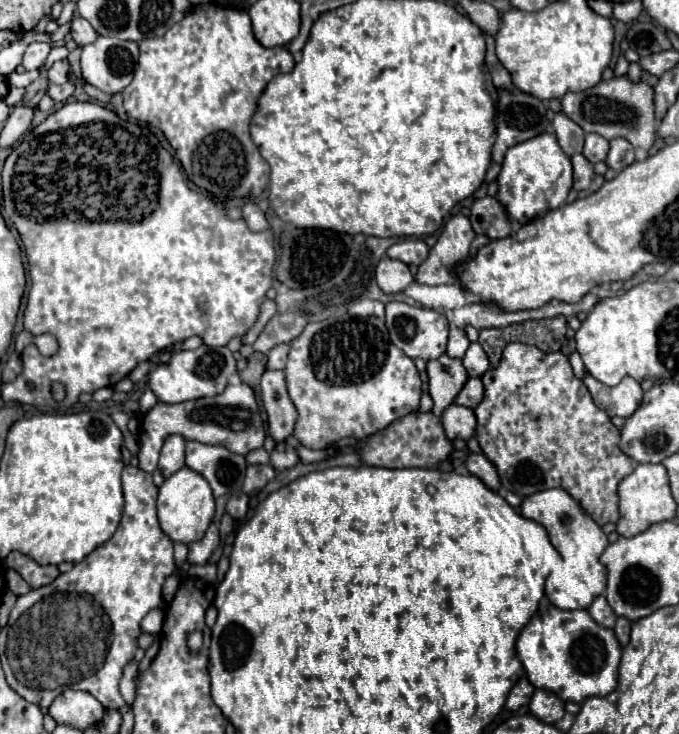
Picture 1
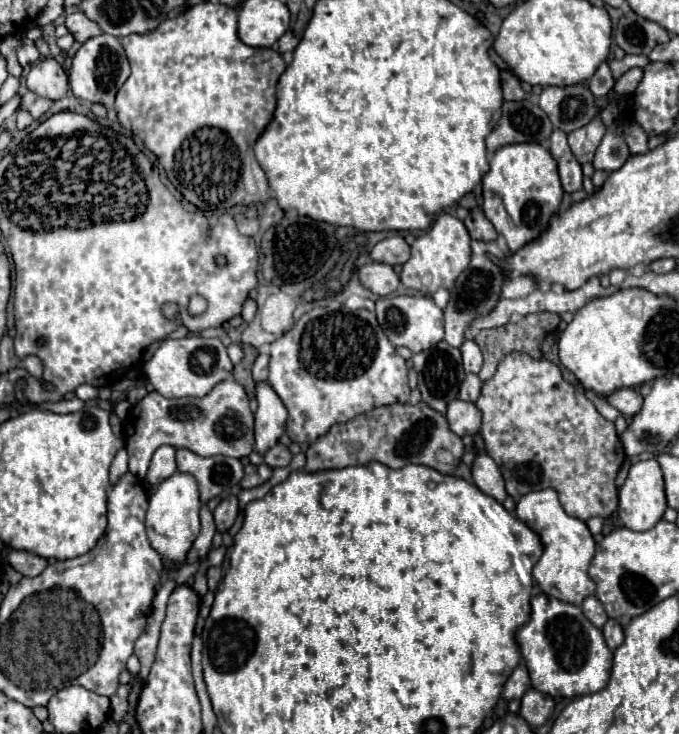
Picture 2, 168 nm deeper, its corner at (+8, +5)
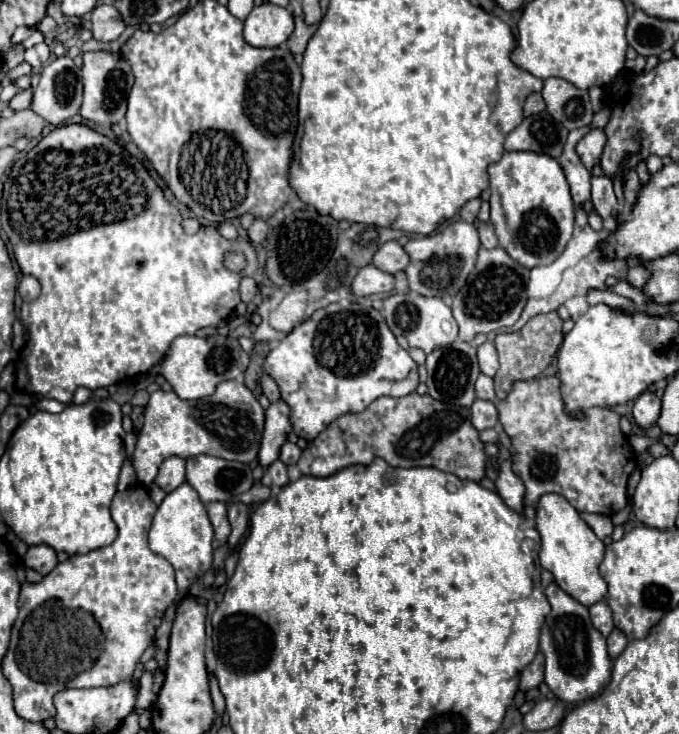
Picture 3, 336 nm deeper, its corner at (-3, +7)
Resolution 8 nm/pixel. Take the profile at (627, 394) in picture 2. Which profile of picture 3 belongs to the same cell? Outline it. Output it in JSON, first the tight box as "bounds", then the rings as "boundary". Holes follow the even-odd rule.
{"bounds":[633,391,661,429],"boundary":[[[645,391],[633,405],[633,419],[641,429],[649,429],[659,419],[659,409],[661,409],[661,399],[655,393]]]}

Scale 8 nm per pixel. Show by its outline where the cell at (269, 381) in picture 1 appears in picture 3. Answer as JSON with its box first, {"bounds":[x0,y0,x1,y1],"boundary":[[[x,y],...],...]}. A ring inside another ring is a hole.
{"bounds":[259,401,291,467],"boundary":[[[283,401],[269,405],[265,413],[265,431],[259,449],[259,465],[269,467],[273,461],[279,459],[281,445],[287,441],[287,433],[291,431],[289,421],[289,407]]]}

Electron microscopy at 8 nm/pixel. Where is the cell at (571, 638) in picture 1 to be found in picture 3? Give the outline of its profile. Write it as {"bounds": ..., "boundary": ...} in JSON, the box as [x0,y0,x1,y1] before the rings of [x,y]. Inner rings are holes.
{"bounds":[541,581,611,703],"boundary":[[[555,581],[545,587],[551,613],[541,629],[541,651],[545,655],[545,683],[557,699],[565,703],[583,703],[597,695],[611,679],[611,659],[605,637],[591,625],[589,609],[567,595]]]}

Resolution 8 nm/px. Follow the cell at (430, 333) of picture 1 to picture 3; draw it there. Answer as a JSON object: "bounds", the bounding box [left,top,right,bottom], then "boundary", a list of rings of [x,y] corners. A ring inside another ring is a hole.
{"bounds":[383,291,457,353],"boundary":[[[415,291],[405,295],[389,295],[383,299],[383,313],[389,329],[395,337],[405,337],[409,347],[419,347],[425,353],[431,353],[439,347],[447,347],[457,339],[457,321],[451,309],[439,297],[423,297]]]}

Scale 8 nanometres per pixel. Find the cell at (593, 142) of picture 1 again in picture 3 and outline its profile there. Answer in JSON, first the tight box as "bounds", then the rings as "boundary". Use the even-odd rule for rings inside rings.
{"bounds":[575,129,605,171],"boundary":[[[591,129],[577,145],[575,145],[575,151],[579,155],[579,159],[583,161],[583,165],[591,171],[593,165],[599,163],[601,159],[601,153],[603,153],[603,147],[605,147],[605,131],[603,129]]]}

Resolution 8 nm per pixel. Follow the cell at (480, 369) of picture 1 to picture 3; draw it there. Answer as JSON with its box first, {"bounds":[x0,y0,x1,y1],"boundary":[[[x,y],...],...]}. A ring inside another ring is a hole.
{"bounds":[477,341,499,377],"boundary":[[[485,341],[481,347],[477,347],[477,357],[479,357],[479,369],[481,373],[493,377],[499,369],[499,359],[497,359],[497,349],[491,341]]]}

